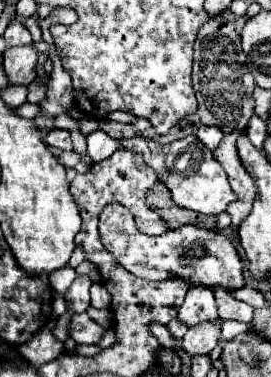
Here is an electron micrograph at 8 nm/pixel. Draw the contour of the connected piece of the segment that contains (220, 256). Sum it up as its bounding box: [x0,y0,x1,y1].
[100,202,244,290]

